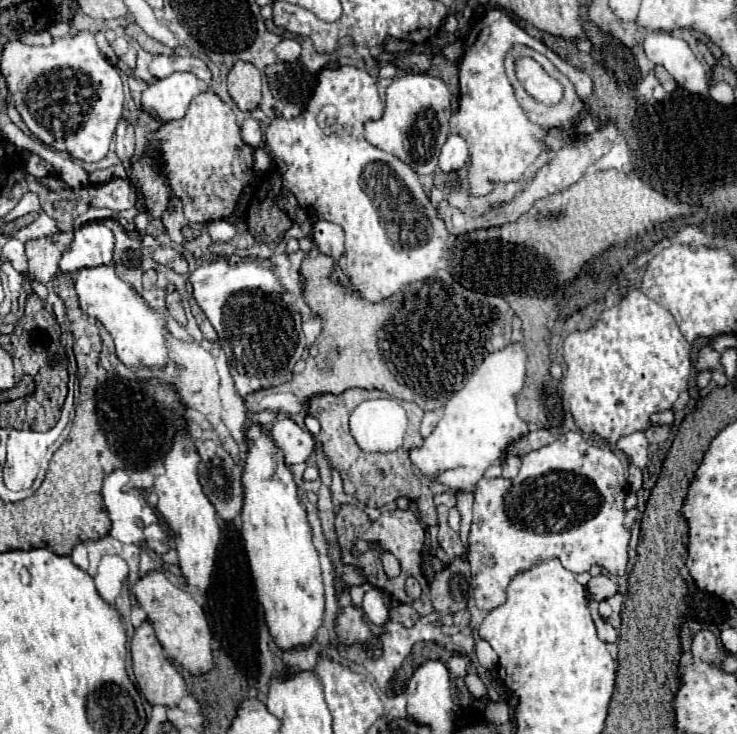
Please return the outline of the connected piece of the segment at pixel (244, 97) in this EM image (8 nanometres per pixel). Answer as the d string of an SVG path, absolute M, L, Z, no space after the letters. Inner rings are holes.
M237 62L227 76L227 88L243 112L251 112L261 104L261 74L253 64Z

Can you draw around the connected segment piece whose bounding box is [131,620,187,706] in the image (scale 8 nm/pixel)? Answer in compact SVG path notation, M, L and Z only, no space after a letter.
M145 620L137 630L131 640L131 660L133 660L133 674L137 678L137 684L147 698L149 704L161 704L161 706L177 706L179 700L187 694L185 682L177 668L165 658L163 648L155 636L155 628L151 620Z

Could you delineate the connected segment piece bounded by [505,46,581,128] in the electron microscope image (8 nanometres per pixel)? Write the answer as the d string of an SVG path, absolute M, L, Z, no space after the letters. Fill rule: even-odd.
M515 46L513 50L509 50L507 58L505 58L505 68L507 68L507 76L515 88L515 96L517 100L521 102L521 106L527 110L529 118L533 118L533 122L541 124L541 126L557 126L557 128L573 128L575 126L575 120L577 120L577 114L581 110L581 102L571 86L571 82L543 56L543 54L537 54L535 50L529 50L527 46ZM517 54L527 54L529 58L537 60L545 72L549 76L553 76L555 80L559 80L563 84L563 90L565 90L565 96L559 104L553 104L553 106L547 106L547 104L541 104L539 100L535 100L533 96L529 96L523 88L523 84L517 80L515 76L515 62L517 62Z

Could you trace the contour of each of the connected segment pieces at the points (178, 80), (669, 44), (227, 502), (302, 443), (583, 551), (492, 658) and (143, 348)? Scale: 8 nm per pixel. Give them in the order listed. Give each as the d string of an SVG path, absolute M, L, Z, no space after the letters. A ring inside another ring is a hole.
M171 74L171 76L167 76L167 78L163 78L163 80L157 80L155 78L153 82L146 82L148 87L147 90L143 92L143 96L141 96L141 108L145 110L145 112L149 112L151 116L155 116L155 118L159 118L159 120L175 120L175 118L183 118L185 116L185 112L187 112L187 106L189 106L189 102L191 102L191 98L195 96L195 94L199 94L201 90L199 90L199 80L197 80L197 76L195 74Z
M663 30L649 32L645 36L645 54L653 64L665 66L675 82L687 92L707 94L711 84L709 72L683 38Z
M213 440L201 442L197 452L201 456L199 482L207 498L213 502L217 514L223 520L233 522L233 518L241 514L243 506L241 468L223 450L223 446Z
M279 416L271 428L271 436L285 454L285 462L299 464L309 458L315 448L315 440L309 430L299 428L289 416Z
M567 432L553 444L533 450L521 458L521 470L515 478L481 478L475 488L479 502L487 502L487 544L479 546L479 562L471 562L471 586L479 610L493 610L505 602L505 590L519 570L527 570L541 560L559 558L561 564L579 574L599 564L613 576L625 576L631 532L625 528L627 470L609 450L587 444L579 432Z
M479 640L477 642L477 646L475 646L475 652L477 652L477 658L479 658L479 664L483 666L483 668L487 668L487 670L493 670L495 666L497 666L497 662L499 662L499 658L497 658L497 654L495 654L495 650L485 642L485 640Z
M97 266L93 270L79 270L75 276L75 290L81 310L89 310L107 328L115 340L115 354L125 366L133 368L165 368L169 364L169 342L165 336L165 316L143 302L133 288L123 282L113 266Z

